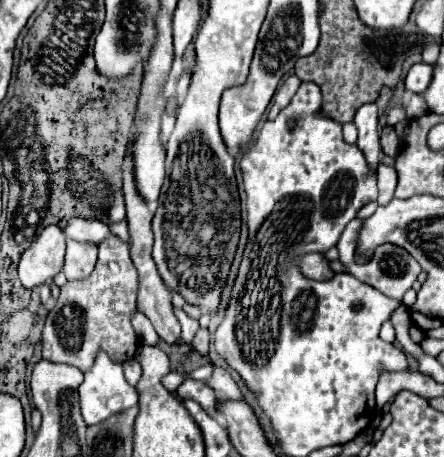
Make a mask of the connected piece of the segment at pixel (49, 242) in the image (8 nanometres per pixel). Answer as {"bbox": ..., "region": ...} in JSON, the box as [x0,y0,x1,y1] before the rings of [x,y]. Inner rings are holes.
{"bbox":[18,226,64,288],"region":[[[48,226],[22,252],[18,276],[26,288],[36,288],[52,280],[64,264],[64,232],[60,226]]]}

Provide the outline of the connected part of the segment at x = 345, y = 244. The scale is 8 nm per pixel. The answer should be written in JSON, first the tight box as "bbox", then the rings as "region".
{"bbox":[336,218,420,298],"region":[[[354,218],[352,222],[348,222],[348,226],[344,228],[344,232],[342,232],[342,236],[340,236],[340,240],[338,240],[338,244],[336,244],[336,248],[338,248],[338,252],[340,252],[340,262],[344,264],[344,272],[346,274],[352,274],[354,278],[358,278],[360,282],[364,282],[364,284],[370,284],[370,286],[374,286],[376,290],[380,290],[382,294],[386,294],[386,296],[390,296],[390,298],[402,298],[404,296],[404,292],[414,284],[414,280],[418,278],[418,274],[420,274],[420,264],[404,250],[404,248],[398,248],[398,246],[392,246],[392,244],[382,244],[378,250],[376,250],[376,254],[374,254],[374,258],[368,262],[368,264],[356,264],[354,262],[354,244],[356,244],[356,232],[360,230],[360,220],[358,218]]]}

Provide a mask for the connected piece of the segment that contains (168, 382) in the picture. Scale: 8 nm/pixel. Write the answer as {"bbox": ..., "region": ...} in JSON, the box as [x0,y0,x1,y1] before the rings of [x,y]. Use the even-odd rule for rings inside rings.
{"bbox":[161,372,184,393],"region":[[[168,372],[168,374],[162,378],[161,382],[163,386],[168,388],[168,392],[173,393],[178,386],[184,382],[184,378],[182,378],[180,374],[176,374],[176,372]]]}

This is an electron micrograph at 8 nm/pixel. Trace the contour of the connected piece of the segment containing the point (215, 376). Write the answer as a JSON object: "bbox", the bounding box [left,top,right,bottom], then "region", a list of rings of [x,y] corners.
{"bbox":[210,366,242,400],"region":[[[214,366],[214,372],[212,372],[212,376],[210,376],[210,388],[214,388],[214,392],[218,392],[220,396],[224,396],[224,398],[230,398],[230,400],[242,400],[240,396],[240,390],[238,390],[238,386],[236,386],[236,382],[230,378],[230,374],[226,372],[226,370],[222,370],[222,368],[216,368]]]}

